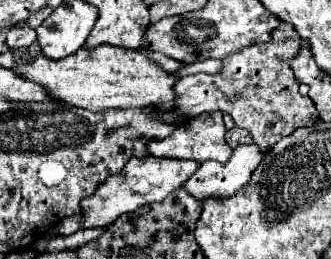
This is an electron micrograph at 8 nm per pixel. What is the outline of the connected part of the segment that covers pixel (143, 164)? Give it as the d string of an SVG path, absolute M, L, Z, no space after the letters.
M129 159L119 175L111 175L105 179L93 195L81 199L81 229L107 227L117 221L121 215L137 211L141 205L163 201L173 189L183 187L183 183L195 173L199 163L183 161L183 159Z

